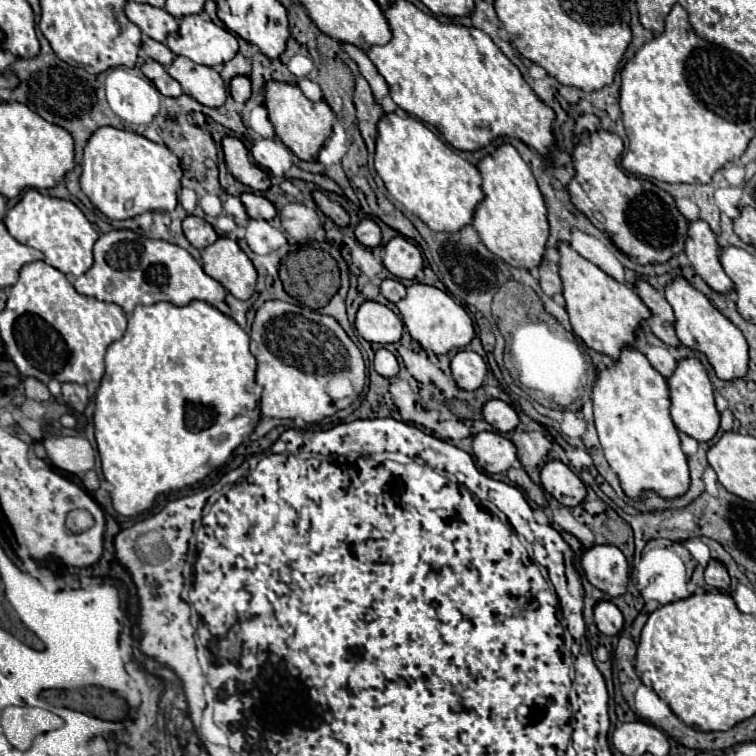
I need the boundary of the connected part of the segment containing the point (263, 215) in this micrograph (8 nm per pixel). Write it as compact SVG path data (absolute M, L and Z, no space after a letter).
M242 193L240 195L250 219L264 219L270 221L276 217L276 207L260 193Z

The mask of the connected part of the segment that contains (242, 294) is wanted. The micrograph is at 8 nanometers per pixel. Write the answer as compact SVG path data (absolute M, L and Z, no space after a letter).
M220 237L202 251L204 271L224 285L236 299L250 299L256 291L258 273L236 241Z

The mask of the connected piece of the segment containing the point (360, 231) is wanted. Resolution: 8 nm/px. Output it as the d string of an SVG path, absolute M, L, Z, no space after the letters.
M362 219L362 221L356 225L354 235L356 235L356 239L358 239L362 245L366 245L366 247L376 247L376 245L380 245L380 241L382 241L380 227L378 227L372 219Z

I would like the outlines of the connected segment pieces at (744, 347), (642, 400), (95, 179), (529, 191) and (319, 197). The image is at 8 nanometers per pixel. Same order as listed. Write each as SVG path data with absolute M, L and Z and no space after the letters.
M678 277L674 279L666 289L664 295L668 299L668 303L674 309L676 315L676 335L682 341L682 345L690 347L692 351L700 351L706 355L706 359L710 361L710 365L714 367L716 375L722 381L734 381L734 379L744 379L748 373L748 365L750 365L750 357L748 357L748 343L746 337L742 335L742 331L730 321L726 319L712 303L710 299L700 293L698 289L694 289L686 279Z
M622 349L618 363L598 373L592 403L604 457L630 499L638 501L644 491L654 491L664 499L682 497L688 491L690 469L680 447L680 433L670 417L668 381L638 349Z
M100 127L84 147L80 187L110 219L130 219L146 211L174 211L182 179L180 159L160 143L134 131Z
M500 145L492 155L486 155L478 163L482 173L482 189L486 199L476 207L472 225L476 227L482 243L508 265L518 269L534 269L542 263L546 241L550 235L548 211L544 197L536 185L530 167L512 145Z
M314 189L312 195L314 195L316 205L318 205L338 227L346 227L346 225L350 223L350 217L348 217L346 209L344 209L342 205L338 205L336 201L328 199L328 195L326 195L322 189Z

